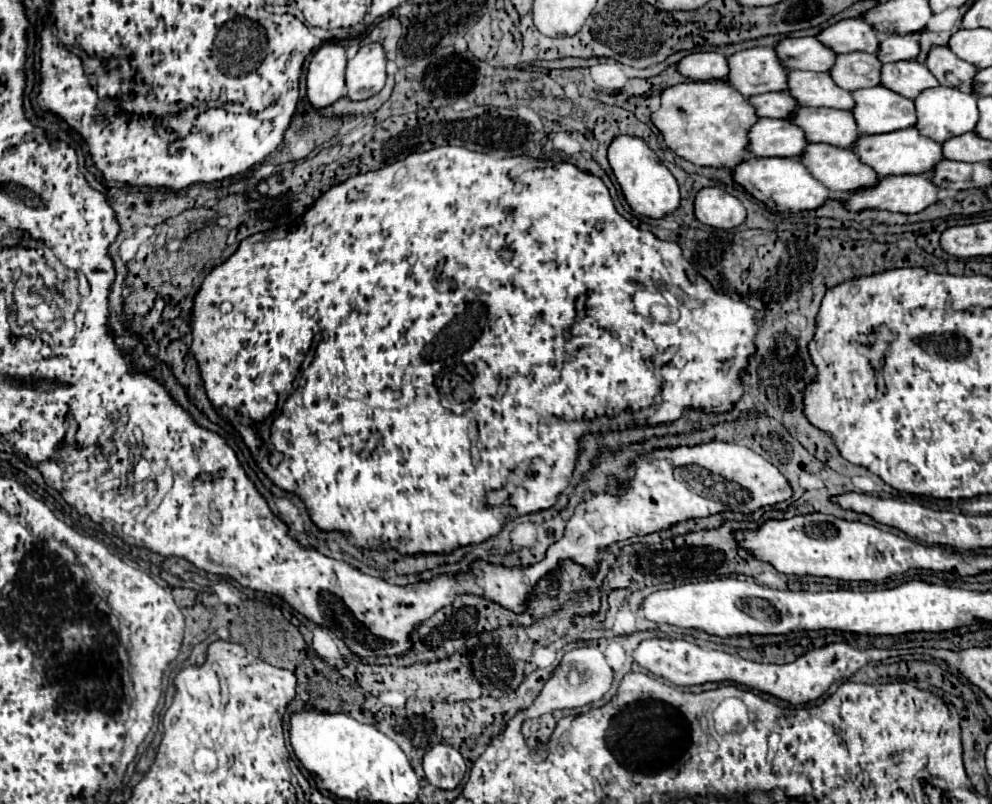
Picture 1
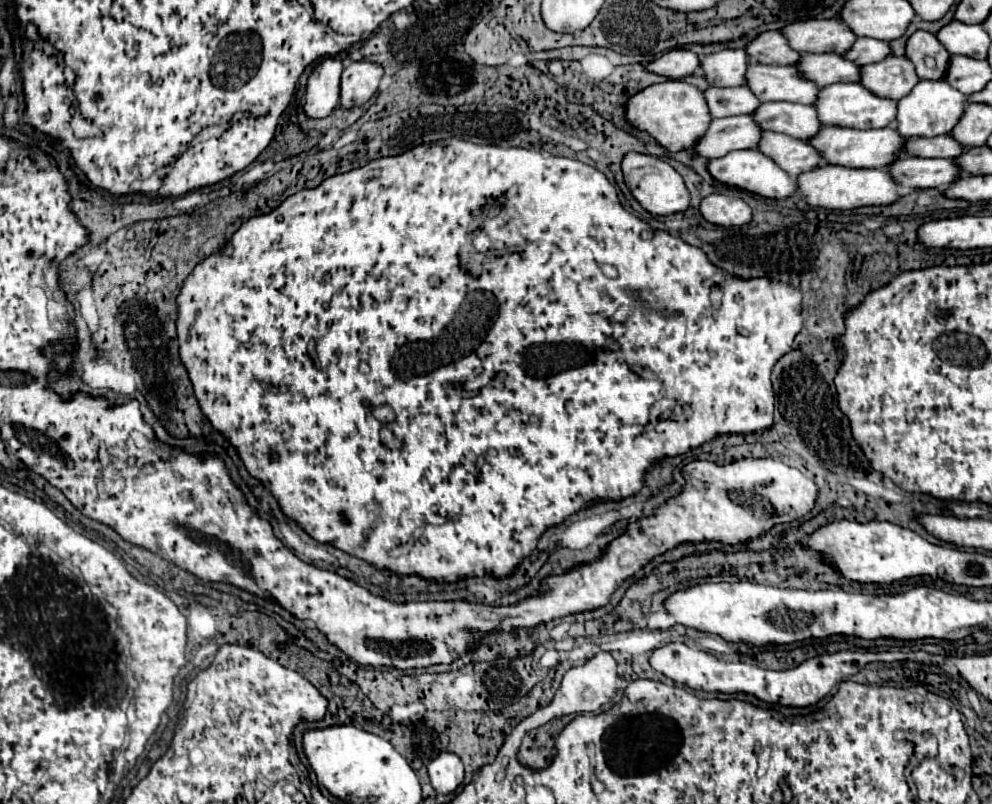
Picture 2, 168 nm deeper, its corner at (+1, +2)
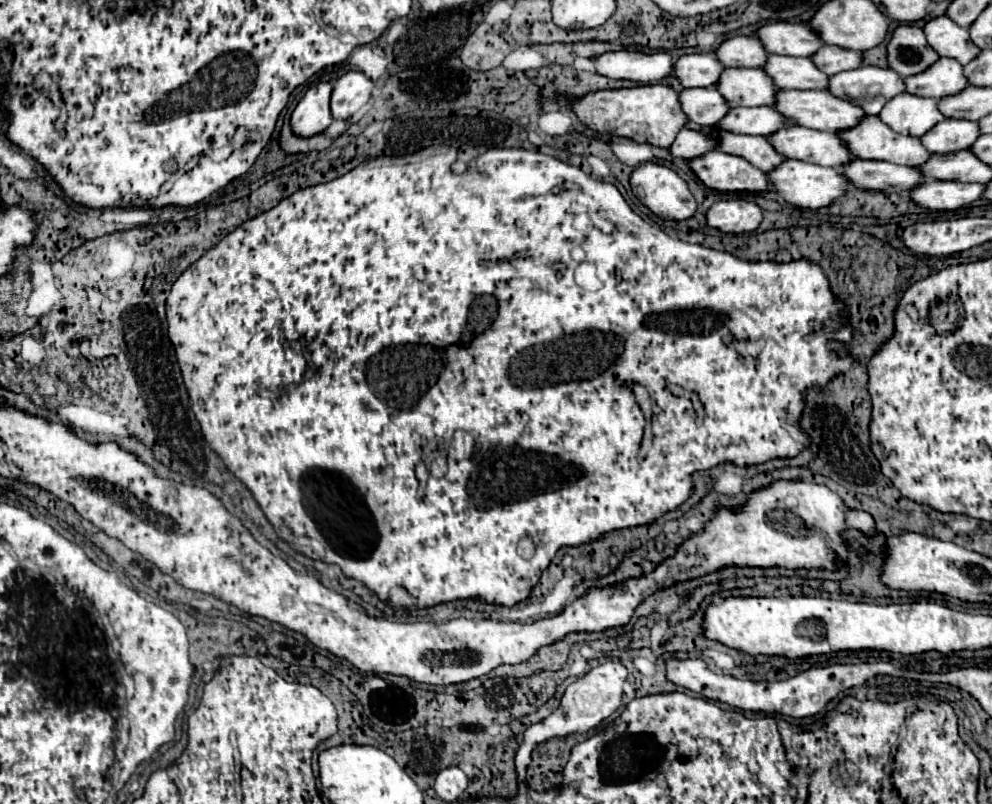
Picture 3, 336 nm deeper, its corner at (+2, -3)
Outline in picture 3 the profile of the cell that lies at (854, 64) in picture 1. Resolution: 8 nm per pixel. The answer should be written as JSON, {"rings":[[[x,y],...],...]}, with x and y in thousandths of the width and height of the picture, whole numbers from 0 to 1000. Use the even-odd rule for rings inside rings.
{"rings":[[[774,68],[770,88],[786,111],[835,111],[835,93],[827,88],[819,73]]]}

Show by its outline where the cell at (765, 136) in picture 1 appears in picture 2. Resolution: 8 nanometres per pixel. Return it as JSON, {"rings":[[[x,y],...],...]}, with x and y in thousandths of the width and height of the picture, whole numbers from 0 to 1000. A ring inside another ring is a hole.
{"rings":[[[735,144],[717,149],[713,164],[703,174],[699,187],[709,197],[727,197],[739,187],[763,184],[767,159],[753,144]]]}

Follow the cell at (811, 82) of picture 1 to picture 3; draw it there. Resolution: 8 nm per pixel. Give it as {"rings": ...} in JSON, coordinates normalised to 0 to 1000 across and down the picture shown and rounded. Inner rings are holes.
{"rings":[[[730,86],[722,111],[740,133],[782,131],[782,116],[786,113],[780,98],[768,86]]]}

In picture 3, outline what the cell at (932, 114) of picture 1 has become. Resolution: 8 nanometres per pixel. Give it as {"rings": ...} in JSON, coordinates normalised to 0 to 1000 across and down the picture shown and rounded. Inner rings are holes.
{"rings":[[[907,116],[903,123],[897,123],[887,138],[887,148],[909,168],[929,170],[944,153],[954,146],[946,136],[946,126],[938,121],[925,121],[919,116]]]}

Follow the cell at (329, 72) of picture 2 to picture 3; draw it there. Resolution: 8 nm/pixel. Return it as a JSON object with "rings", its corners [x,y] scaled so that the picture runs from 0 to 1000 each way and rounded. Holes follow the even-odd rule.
{"rings":[[[331,101],[319,103],[308,113],[308,118],[302,123],[292,146],[292,155],[298,168],[315,170],[333,158],[335,153],[333,118],[335,118],[335,106]]]}

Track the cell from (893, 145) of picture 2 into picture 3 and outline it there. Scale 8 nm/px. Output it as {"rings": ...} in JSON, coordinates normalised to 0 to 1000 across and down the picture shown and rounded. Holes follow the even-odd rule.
{"rings":[[[798,155],[786,160],[774,173],[788,193],[829,208],[851,208],[861,198],[851,173],[835,163]]]}

